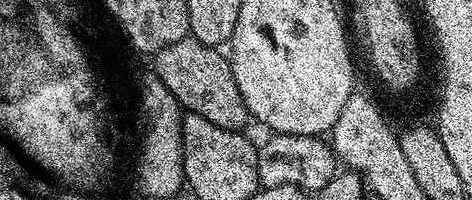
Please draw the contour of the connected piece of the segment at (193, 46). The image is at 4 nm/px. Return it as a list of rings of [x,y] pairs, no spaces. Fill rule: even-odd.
[[[188,36],[177,40],[177,44],[165,44],[165,48],[155,53],[153,72],[159,77],[161,84],[169,88],[184,111],[205,116],[205,120],[217,124],[217,128],[242,131],[243,125],[249,122],[247,105],[237,88],[228,55],[219,53],[223,52]]]

